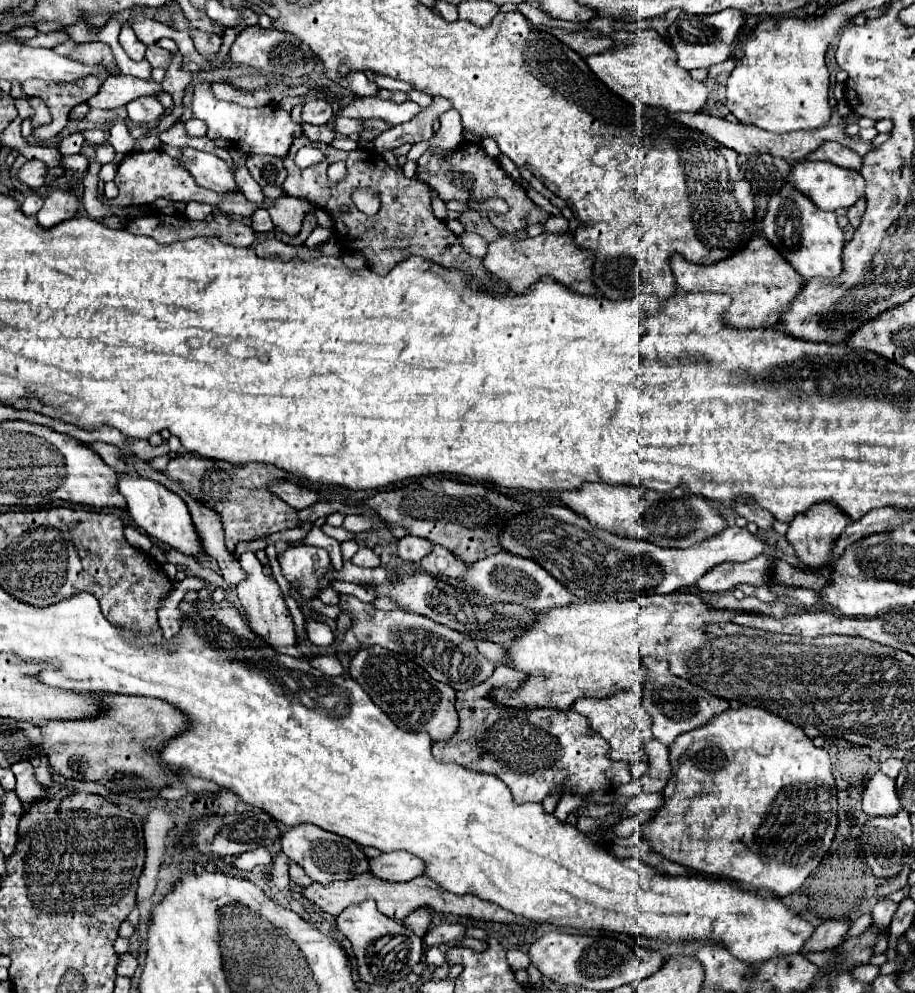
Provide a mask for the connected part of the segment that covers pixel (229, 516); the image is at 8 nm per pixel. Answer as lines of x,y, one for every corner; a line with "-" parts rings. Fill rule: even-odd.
185,455
171,459
163,473
167,473
171,481
177,481
193,499
213,509
221,517
225,531
225,545
229,547
229,551
233,551
239,541
249,541
255,535
263,533
269,535
299,525
297,511
267,491
267,483
283,481
287,477
285,471
279,471
271,465
265,463
231,465
227,461
211,461
203,457

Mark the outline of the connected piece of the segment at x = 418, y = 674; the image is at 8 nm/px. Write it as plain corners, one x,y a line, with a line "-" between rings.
373,645
359,649
357,655
351,659
349,675
369,693
369,697
381,707
381,711
393,719
399,729
411,733
429,733
431,741
445,741
451,739
457,731
457,711
455,711
455,691
447,687
447,683
439,683
431,679
431,675
415,665
409,657
387,651
385,647

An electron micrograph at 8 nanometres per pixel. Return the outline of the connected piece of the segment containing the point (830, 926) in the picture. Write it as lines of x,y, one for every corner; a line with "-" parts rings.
825,921
823,925
819,925
813,935
805,941
803,945
803,953
801,955
809,955
809,953
817,953
829,947
835,947
839,943
843,943
845,933
847,933
849,925
843,921

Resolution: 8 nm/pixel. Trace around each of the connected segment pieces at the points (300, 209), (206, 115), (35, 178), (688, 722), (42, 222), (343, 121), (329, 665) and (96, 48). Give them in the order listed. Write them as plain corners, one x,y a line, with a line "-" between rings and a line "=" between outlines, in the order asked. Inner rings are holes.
279,197
279,199
271,199
269,201
269,215
273,219
273,223
283,229
287,235
297,235
301,229
301,221
303,215
311,209
313,205
303,201
303,199
295,199
295,197
=
197,83
195,85
195,95
191,101
191,111
195,119
201,119
207,123
207,137
209,139
227,139
235,143
243,153
263,153
263,155
275,155
283,157
293,139
303,135
303,129
291,121
289,113
283,111
279,105
265,105
265,107
241,107
237,103
227,103
227,101
217,101
211,95
211,85
209,83
=
27,161
19,171
17,171
17,179
21,183
25,183
31,189
39,189
43,185
43,179
47,175
47,167
41,161
=
651,657
645,659
645,667
647,667
647,683
645,683
639,703
643,705
643,709
649,713
651,721
653,721
653,725
651,725
653,737
665,745
671,745
677,735
693,731
695,727
701,727
703,723
709,723
715,715
719,715
721,711
725,711
729,707
729,703
725,699
699,689
697,685
689,683
687,679
671,675
667,663
663,663
659,659
651,659
=
53,191
49,197
45,197
45,203
37,213
37,223
43,229
51,229
65,219
75,217
77,209
79,209
79,199
73,193
=
337,117
333,123
333,129
341,135
351,135
351,133
361,133
365,129
365,123
361,119
347,119
347,117
=
319,655
319,657
313,657
311,663
313,663
313,667
317,667
319,671
323,671
325,675
341,675
341,673
343,673
341,663
339,663
337,657
333,657
333,655
=
81,43
71,53
73,59
85,61
85,63
107,63
107,67
115,67
115,59
111,53
111,47
105,43

